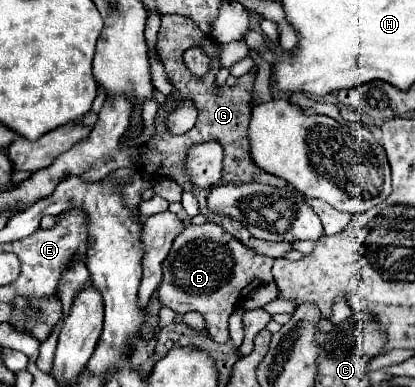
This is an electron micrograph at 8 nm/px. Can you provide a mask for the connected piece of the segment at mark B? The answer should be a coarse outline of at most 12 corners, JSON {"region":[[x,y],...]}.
{"region":[[220,225],[174,239],[162,305],[202,313],[228,341],[238,301],[272,281],[272,259]]}

